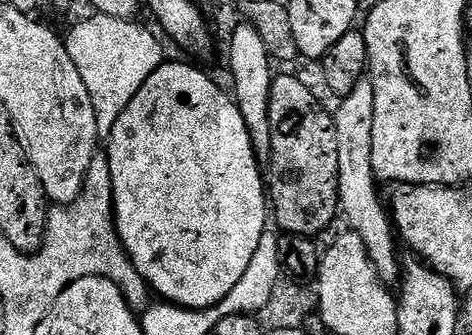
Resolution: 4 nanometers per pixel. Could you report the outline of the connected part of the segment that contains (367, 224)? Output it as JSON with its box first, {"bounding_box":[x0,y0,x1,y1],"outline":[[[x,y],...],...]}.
{"bounding_box":[334,77,402,284],"outline":[[[364,77],[358,82],[354,92],[350,92],[344,98],[339,99],[338,105],[335,107],[334,117],[336,127],[338,128],[338,188],[342,214],[348,217],[351,229],[358,236],[362,236],[362,240],[368,249],[370,260],[374,264],[374,268],[378,272],[378,276],[385,284],[392,284],[401,277],[402,262],[396,259],[396,242],[398,246],[398,238],[394,233],[394,223],[390,217],[389,211],[380,203],[380,194],[376,191],[378,187],[378,179],[376,173],[372,170],[372,149],[374,148],[374,84],[371,77]]]}

